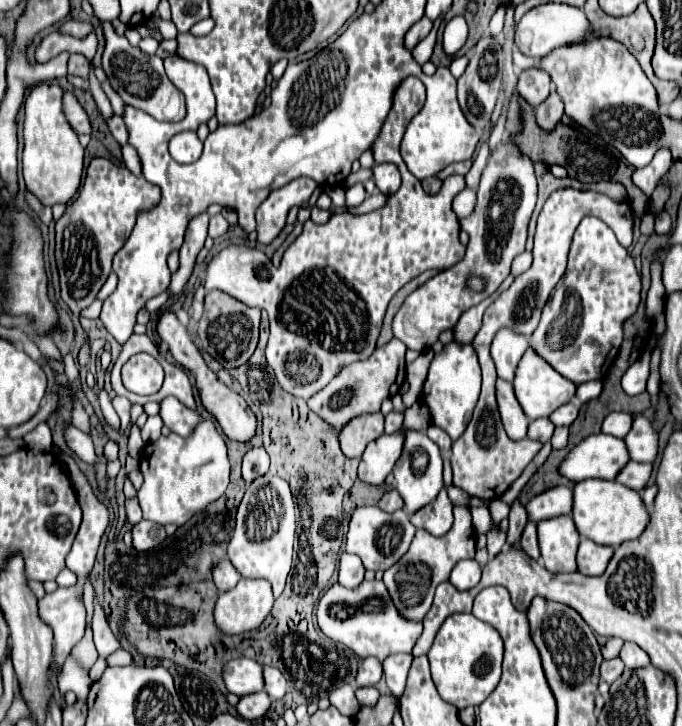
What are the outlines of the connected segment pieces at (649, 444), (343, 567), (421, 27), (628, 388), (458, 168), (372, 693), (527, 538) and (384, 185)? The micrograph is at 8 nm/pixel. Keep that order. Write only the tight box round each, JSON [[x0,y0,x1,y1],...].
[[624,416,658,464],[338,554,366,588],[404,16,432,50],[622,354,650,396],[438,160,472,180],[356,688,380,706],[520,522,540,558],[374,164,400,194]]

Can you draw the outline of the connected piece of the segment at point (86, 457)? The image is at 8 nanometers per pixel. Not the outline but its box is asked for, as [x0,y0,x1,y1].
[66,426,96,464]

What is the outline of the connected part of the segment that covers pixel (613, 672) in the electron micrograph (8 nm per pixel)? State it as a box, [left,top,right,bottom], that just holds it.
[600,658,624,684]

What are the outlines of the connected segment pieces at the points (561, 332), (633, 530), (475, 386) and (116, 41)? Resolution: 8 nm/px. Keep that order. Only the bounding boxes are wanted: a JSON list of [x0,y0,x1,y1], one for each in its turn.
[[530,216,640,384],[572,480,650,548],[420,342,482,440],[100,22,186,122]]

